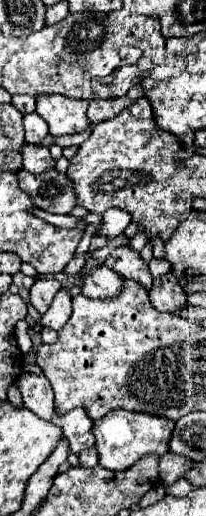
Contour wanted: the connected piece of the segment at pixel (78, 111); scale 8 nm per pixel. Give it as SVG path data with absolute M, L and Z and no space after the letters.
M38 95L38 115L48 123L52 135L80 133L88 125L88 101L62 95Z

